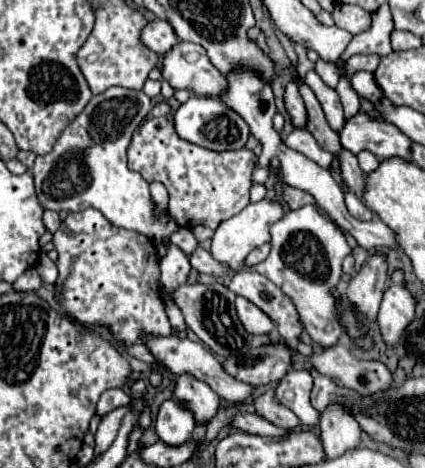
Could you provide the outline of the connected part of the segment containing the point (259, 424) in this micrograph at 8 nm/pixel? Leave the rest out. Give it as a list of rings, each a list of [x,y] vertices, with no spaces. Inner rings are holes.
[[[238,413],[232,423],[234,423],[234,427],[238,427],[240,431],[254,433],[254,435],[264,435],[264,437],[282,437],[282,435],[288,435],[286,429],[272,425],[270,421],[262,419],[262,417],[256,415],[256,413]]]

